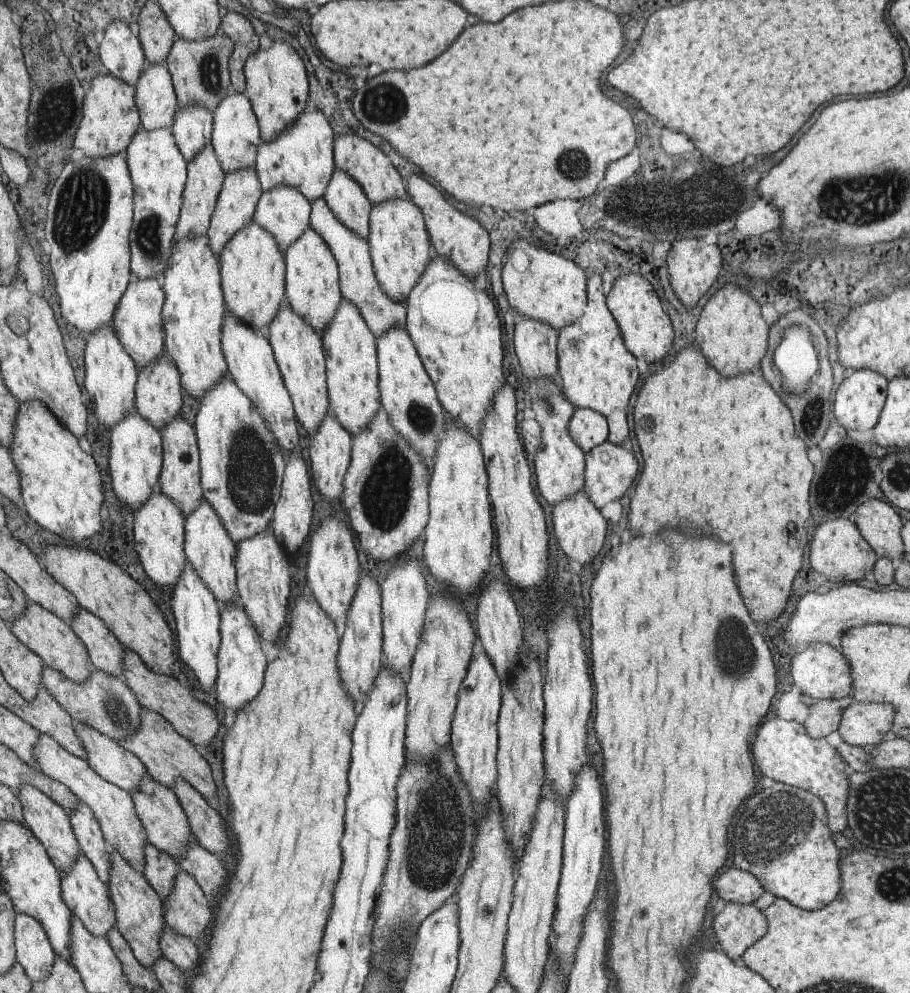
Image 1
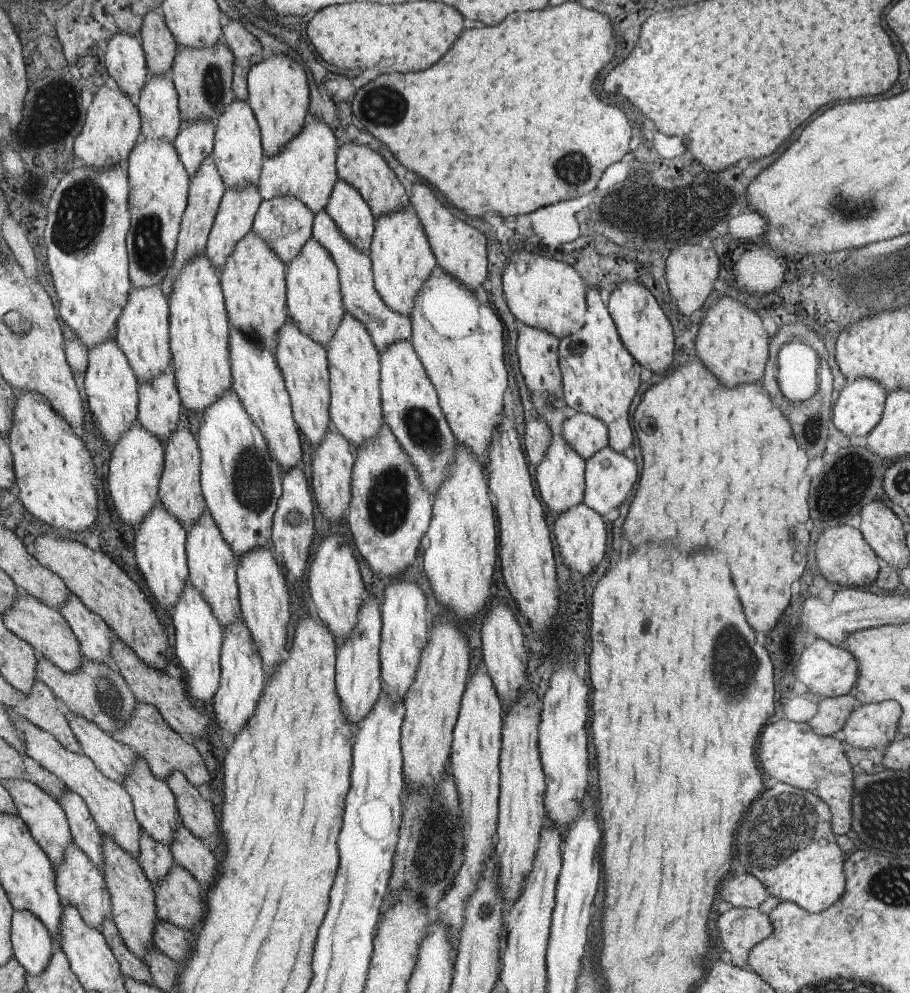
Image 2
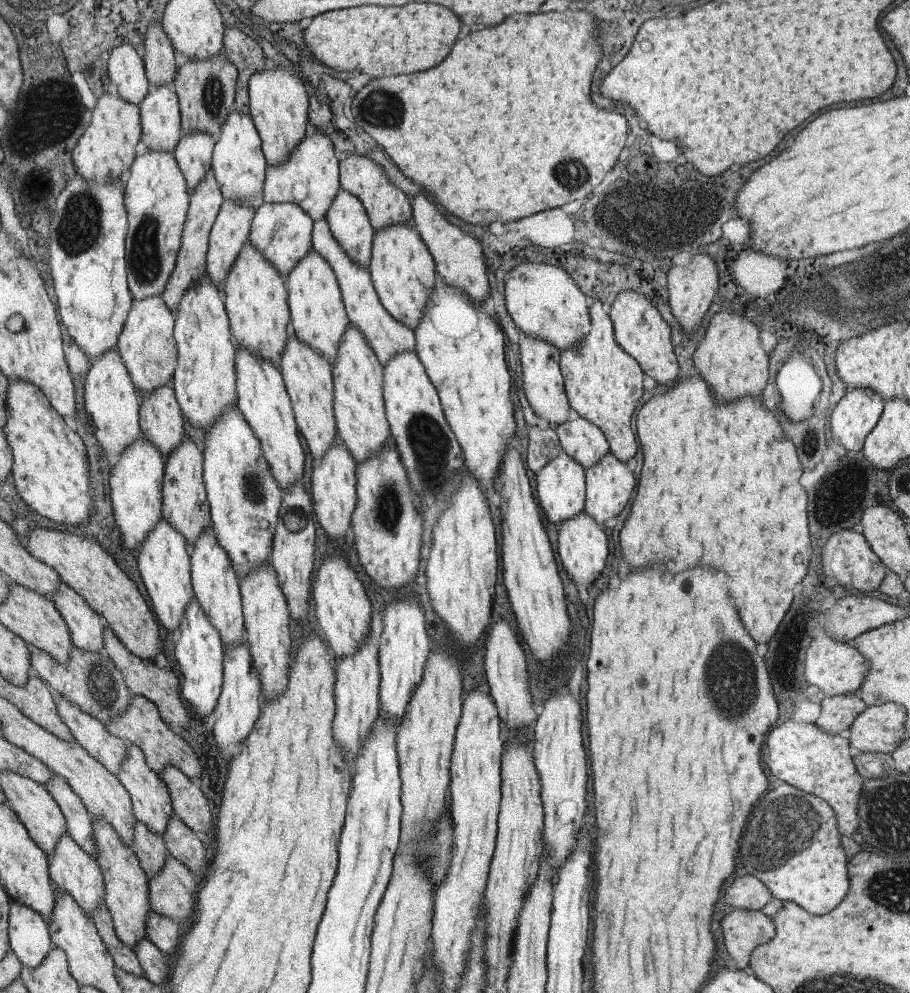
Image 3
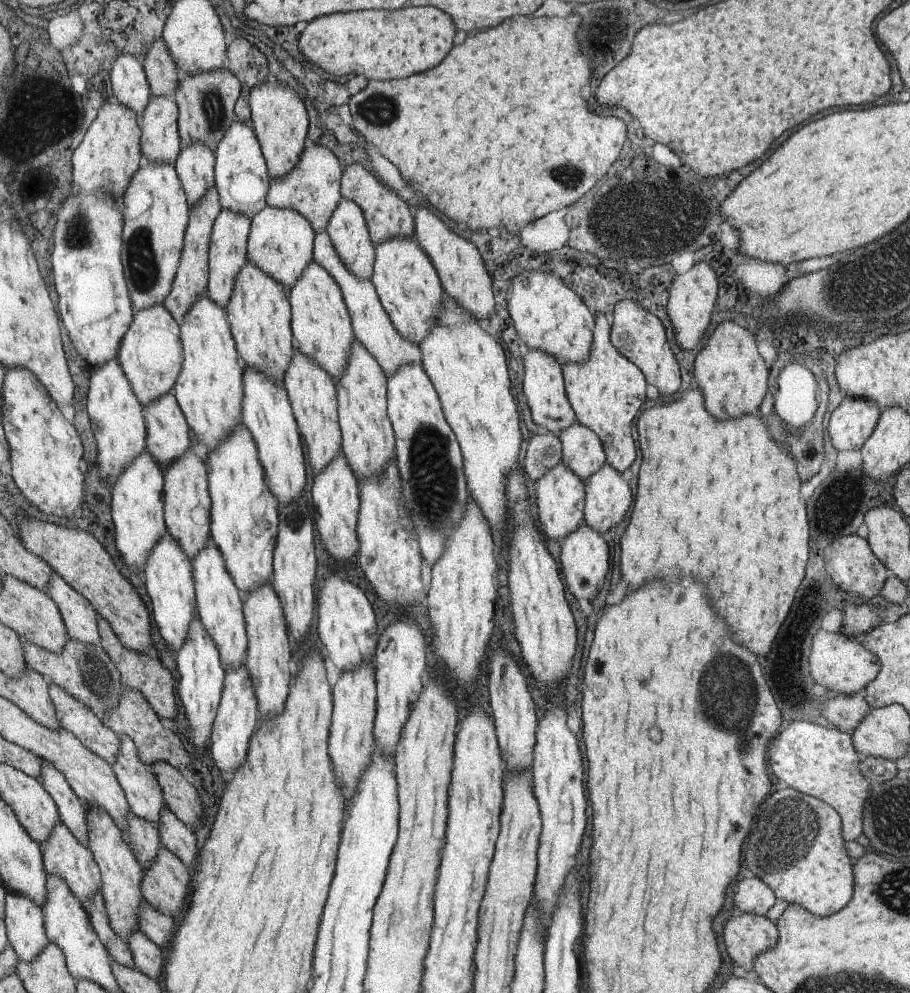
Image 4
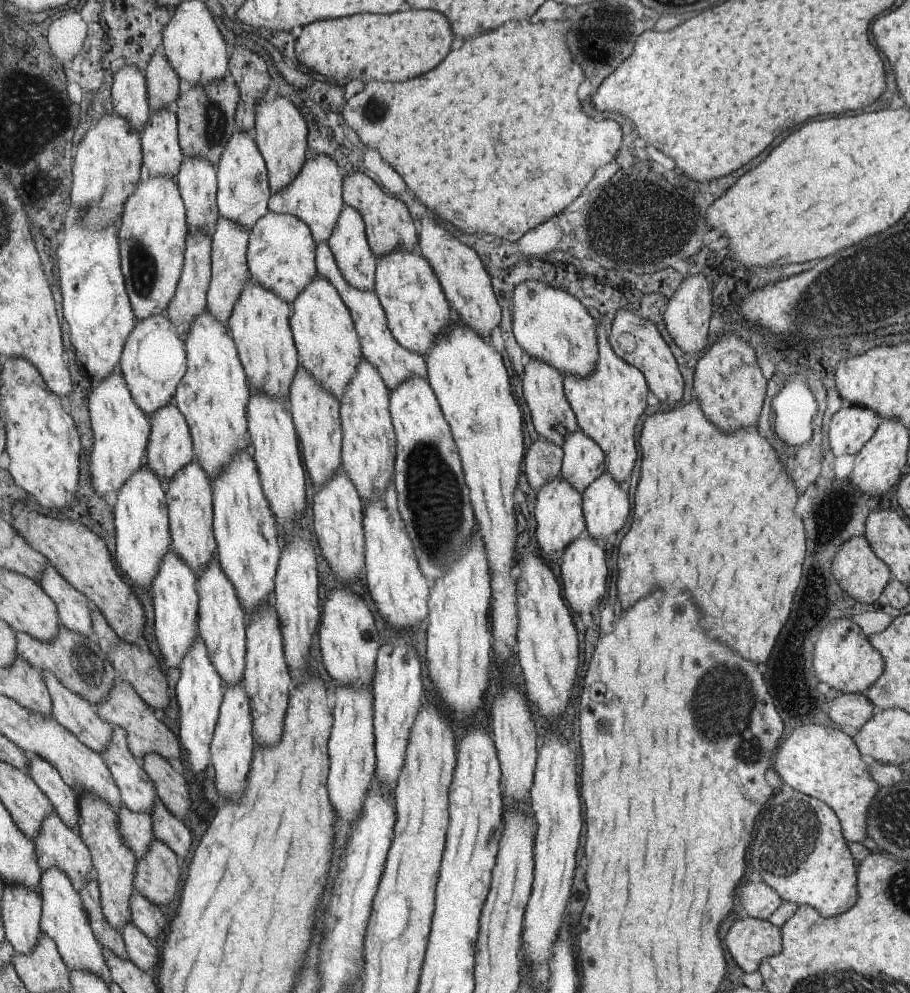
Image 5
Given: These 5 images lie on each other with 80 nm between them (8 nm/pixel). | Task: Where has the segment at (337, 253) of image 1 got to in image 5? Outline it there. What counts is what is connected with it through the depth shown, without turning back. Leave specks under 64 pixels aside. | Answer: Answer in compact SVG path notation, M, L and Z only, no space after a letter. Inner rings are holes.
M317 243L316 248L316 265L319 277L329 281L329 284L336 288L340 295L340 299L348 307L351 313L352 323L355 325L356 335L360 341L360 356L369 364L376 368L380 373L381 380L388 387L389 391L393 391L400 383L412 377L419 377L427 380L428 370L424 357L405 350L389 332L384 309L381 308L380 300L371 291L360 291L353 288L340 273L337 268L335 257L332 255L328 243Z

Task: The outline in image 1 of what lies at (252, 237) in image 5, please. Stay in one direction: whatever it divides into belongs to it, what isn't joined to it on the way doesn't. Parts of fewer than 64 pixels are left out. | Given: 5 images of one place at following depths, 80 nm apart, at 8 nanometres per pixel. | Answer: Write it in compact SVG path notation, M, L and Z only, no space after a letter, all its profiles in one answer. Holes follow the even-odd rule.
M278 185L262 190L252 222L272 234L281 252L287 251L310 224L309 203L291 187Z

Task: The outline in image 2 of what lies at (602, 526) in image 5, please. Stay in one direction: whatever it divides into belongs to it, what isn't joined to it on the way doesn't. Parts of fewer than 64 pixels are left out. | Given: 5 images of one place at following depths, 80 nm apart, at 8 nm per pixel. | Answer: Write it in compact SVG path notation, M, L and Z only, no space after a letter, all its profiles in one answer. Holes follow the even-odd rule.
M608 446L595 452L593 456L587 458L584 467L584 492L582 504L591 508L603 517L611 508L618 508L621 502L627 498L631 492L635 480L637 480L637 470L635 462L629 460L621 452L615 452Z

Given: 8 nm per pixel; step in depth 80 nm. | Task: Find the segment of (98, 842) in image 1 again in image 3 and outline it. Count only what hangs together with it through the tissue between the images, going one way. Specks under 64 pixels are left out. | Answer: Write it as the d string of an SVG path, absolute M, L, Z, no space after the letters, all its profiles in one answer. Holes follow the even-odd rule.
M53 775L44 787L64 814L65 829L69 837L88 854L96 858L97 848L93 842L93 822L81 800L67 786L61 776Z

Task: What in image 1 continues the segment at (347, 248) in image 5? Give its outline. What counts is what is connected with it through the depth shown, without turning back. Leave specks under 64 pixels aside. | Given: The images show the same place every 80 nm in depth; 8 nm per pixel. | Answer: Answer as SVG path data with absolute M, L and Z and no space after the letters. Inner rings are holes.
M336 171L322 199L341 224L366 240L372 204L352 177L347 173Z

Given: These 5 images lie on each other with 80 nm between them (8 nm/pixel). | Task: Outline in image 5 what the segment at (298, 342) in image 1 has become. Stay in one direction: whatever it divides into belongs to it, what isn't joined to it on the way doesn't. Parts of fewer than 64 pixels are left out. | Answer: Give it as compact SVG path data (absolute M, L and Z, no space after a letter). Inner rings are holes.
M302 368L296 372L288 392L288 408L293 417L293 426L297 429L297 440L300 440L301 456L308 468L313 488L320 489L335 475L339 468L339 442L341 429L337 416L337 398L325 391L316 380Z

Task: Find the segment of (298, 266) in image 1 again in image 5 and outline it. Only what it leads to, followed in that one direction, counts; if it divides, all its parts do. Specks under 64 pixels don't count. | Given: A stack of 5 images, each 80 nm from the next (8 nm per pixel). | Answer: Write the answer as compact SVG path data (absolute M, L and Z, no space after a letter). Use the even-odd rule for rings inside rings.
M319 276L297 295L290 307L292 315L289 317L289 325L292 327L293 340L296 342L297 356L302 368L325 391L340 399L353 380L361 360L360 341L348 307L340 299L336 288Z

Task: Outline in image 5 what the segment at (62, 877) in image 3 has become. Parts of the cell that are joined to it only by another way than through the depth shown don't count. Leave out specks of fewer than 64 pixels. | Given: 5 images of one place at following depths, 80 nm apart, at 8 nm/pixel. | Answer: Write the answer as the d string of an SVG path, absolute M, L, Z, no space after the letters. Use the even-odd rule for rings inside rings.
M51 811L48 815L44 816L39 832L35 835L34 839L30 839L35 849L36 863L41 871L47 867L57 867L69 876L72 887L77 892L81 887L84 887L84 882L87 879L95 878L95 873L92 870L91 854L88 852L87 845L81 840L79 833L75 829L69 828L57 816L55 811Z

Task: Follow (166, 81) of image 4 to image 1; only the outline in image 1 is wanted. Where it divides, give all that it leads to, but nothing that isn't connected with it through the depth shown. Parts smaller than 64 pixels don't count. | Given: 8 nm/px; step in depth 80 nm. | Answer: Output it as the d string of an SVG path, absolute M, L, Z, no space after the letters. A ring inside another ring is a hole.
M157 3L144 4L136 22L137 36L140 36L145 60L148 60L150 65L165 63L175 34Z

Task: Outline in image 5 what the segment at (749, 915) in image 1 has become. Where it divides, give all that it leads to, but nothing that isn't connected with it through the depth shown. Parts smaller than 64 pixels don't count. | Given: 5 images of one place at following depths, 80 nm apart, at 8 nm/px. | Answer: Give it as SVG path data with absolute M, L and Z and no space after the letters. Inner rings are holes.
M746 917L731 924L725 934L725 948L743 973L758 970L761 960L781 952L780 928L768 919Z

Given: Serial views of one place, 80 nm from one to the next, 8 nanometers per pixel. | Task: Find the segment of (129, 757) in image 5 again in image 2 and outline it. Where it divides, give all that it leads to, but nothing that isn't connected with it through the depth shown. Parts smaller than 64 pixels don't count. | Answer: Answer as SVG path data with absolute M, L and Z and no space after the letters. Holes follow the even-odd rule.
M137 757L136 767L129 772L127 779L123 780L123 788L127 790L132 800L133 813L149 838L163 846L171 846L176 832L180 830L182 821L177 813L176 798L168 784L161 782L160 778L153 776L143 758Z

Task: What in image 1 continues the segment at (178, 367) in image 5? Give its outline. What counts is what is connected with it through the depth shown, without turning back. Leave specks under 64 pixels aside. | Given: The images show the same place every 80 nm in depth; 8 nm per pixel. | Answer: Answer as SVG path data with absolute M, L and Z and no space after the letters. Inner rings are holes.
M131 278L112 318L111 327L115 330L125 352L136 361L137 368L149 367L164 352L164 327L162 308L164 291L160 279L139 280Z

